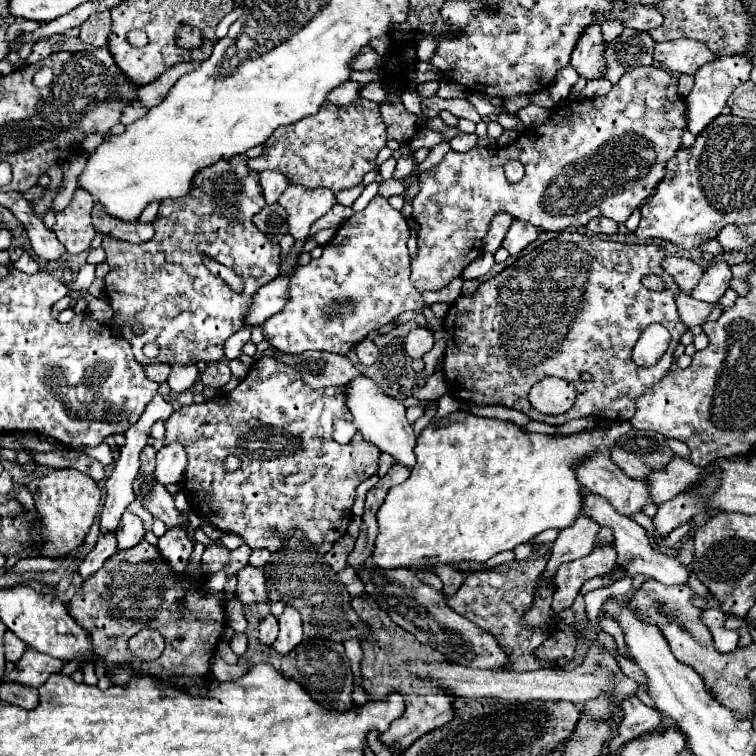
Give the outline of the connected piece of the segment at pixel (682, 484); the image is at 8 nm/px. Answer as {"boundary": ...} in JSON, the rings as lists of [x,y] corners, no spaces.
{"boundary":[[[674,456],[672,462],[664,470],[652,472],[646,480],[650,484],[654,504],[662,504],[662,502],[674,498],[676,494],[690,490],[692,484],[696,482],[696,478],[700,478],[700,474],[702,474],[702,468],[694,466],[688,460]]]}

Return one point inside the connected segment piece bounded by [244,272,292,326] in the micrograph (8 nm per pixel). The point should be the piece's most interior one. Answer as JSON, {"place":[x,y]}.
{"place":[271,298]}

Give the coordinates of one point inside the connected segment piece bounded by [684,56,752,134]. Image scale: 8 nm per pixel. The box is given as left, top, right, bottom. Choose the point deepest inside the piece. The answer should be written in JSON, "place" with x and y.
{"place":[714,82]}

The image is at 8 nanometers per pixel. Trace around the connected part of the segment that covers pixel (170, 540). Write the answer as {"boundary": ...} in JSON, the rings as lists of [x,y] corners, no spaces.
{"boundary":[[[168,528],[166,534],[158,540],[158,548],[174,572],[184,572],[194,544],[188,536],[188,528]]]}

